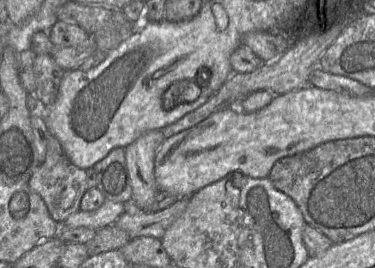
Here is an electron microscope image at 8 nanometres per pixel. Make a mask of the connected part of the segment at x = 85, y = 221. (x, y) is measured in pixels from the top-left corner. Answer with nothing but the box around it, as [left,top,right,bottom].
[60,200,125,230]

